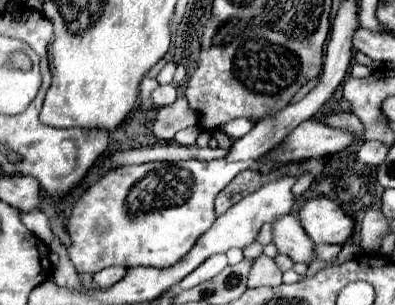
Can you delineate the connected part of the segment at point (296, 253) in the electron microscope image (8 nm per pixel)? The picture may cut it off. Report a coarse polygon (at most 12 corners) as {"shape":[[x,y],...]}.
{"shape":[[294,214],[272,222],[272,242],[294,262],[314,260],[314,242]]}

